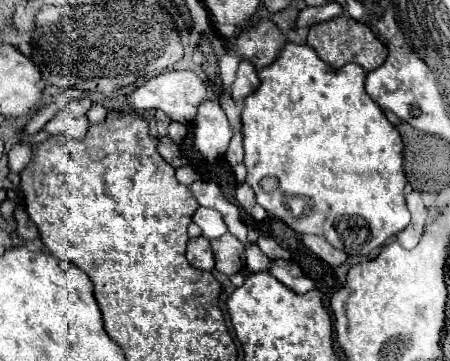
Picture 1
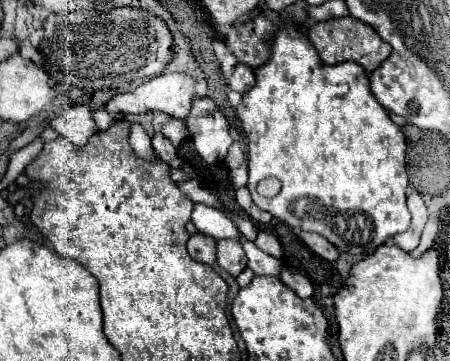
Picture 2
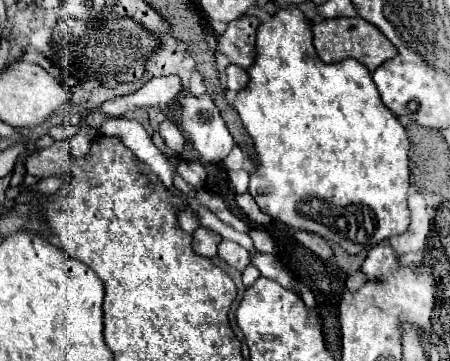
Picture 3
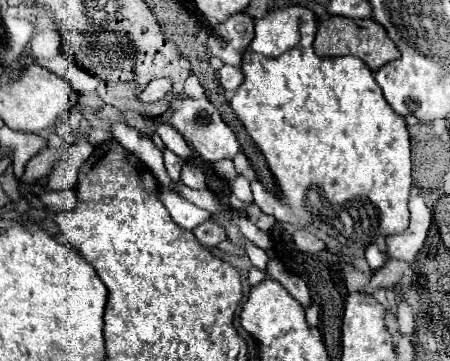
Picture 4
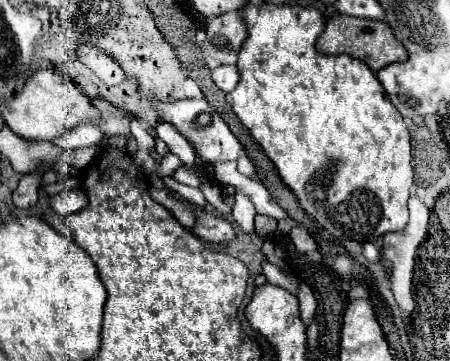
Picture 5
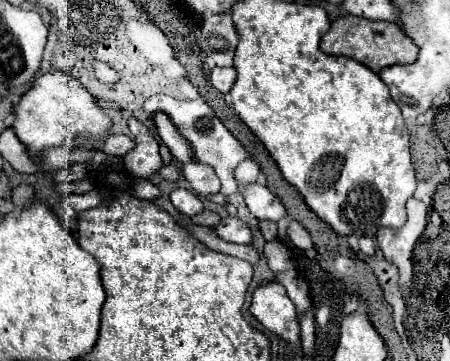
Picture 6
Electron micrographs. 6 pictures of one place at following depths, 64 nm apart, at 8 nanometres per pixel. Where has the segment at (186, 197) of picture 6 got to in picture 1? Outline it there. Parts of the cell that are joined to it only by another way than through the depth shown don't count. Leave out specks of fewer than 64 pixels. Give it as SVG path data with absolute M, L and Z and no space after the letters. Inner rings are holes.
M204 236L192 238L192 240L188 242L186 260L188 260L194 268L198 268L198 270L212 270L212 268L214 268L214 258L212 258L212 250L210 250L208 238L204 238Z

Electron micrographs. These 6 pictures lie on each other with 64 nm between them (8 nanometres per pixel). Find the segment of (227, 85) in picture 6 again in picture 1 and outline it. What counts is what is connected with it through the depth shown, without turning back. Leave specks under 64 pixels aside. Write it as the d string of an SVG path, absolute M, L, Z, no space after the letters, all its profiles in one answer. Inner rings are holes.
M242 60L240 66L238 66L238 72L236 72L236 80L232 84L232 98L236 102L242 102L258 86L260 86L260 78L258 78L258 72L256 72L254 64L248 62L248 60Z

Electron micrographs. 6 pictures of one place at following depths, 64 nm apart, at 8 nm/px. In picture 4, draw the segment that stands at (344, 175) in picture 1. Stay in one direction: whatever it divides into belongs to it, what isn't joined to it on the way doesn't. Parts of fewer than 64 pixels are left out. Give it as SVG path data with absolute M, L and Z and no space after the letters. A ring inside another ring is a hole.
M290 6L284 10L272 10L268 12L264 18L254 20L256 24L256 36L250 44L250 48L244 54L244 64L242 64L242 72L244 72L244 82L240 84L240 88L234 92L230 106L236 112L236 116L240 118L240 122L244 124L246 132L252 134L254 142L265 157L268 166L273 167L273 171L283 171L283 194L276 196L260 182L252 182L252 194L254 194L254 202L260 206L260 210L264 214L274 216L278 222L288 222L294 224L298 228L302 226L316 226L318 230L326 232L328 236L332 236L334 240L338 240L342 246L348 246L352 250L364 250L368 244L374 244L372 240L382 238L382 236L392 236L392 234L400 234L408 228L408 196L410 196L410 186L412 186L412 164L410 164L410 138L408 138L408 130L404 124L404 118L398 116L388 102L382 96L380 86L374 80L374 74L370 72L370 68L354 56L342 56L342 58L320 58L316 56L312 42L314 42L314 34L316 34L316 20L314 14L302 6ZM287 195L301 195L300 202L292 204L290 197Z

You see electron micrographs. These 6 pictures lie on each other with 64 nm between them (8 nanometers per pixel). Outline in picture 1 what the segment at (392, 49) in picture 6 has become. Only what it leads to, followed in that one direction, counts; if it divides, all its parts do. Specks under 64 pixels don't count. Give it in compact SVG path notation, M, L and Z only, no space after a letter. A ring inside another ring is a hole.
M340 14L328 22L320 22L316 26L310 28L308 32L308 44L316 50L316 54L328 62L334 68L340 68L348 62L356 62L360 64L364 70L376 70L378 66L384 64L386 56L388 56L388 48L372 34L372 30L364 24L360 24L358 20L352 20L346 14ZM340 40L340 42L338 42Z

